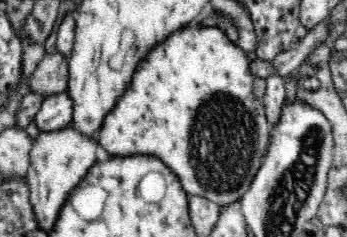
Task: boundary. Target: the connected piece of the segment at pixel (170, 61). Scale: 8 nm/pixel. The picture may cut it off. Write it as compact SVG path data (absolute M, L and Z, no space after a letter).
M188 23L169 32L147 53L142 62L138 62L123 93L102 119L96 136L99 145L110 155L144 153L158 156L180 176L188 196L204 196L219 205L238 201L260 166L271 129L265 107L252 91L255 77L247 52L219 27Z

